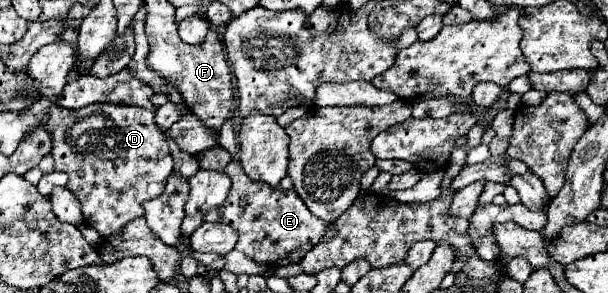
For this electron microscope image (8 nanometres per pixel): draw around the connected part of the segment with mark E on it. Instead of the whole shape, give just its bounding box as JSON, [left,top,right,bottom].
[205,161,327,267]

